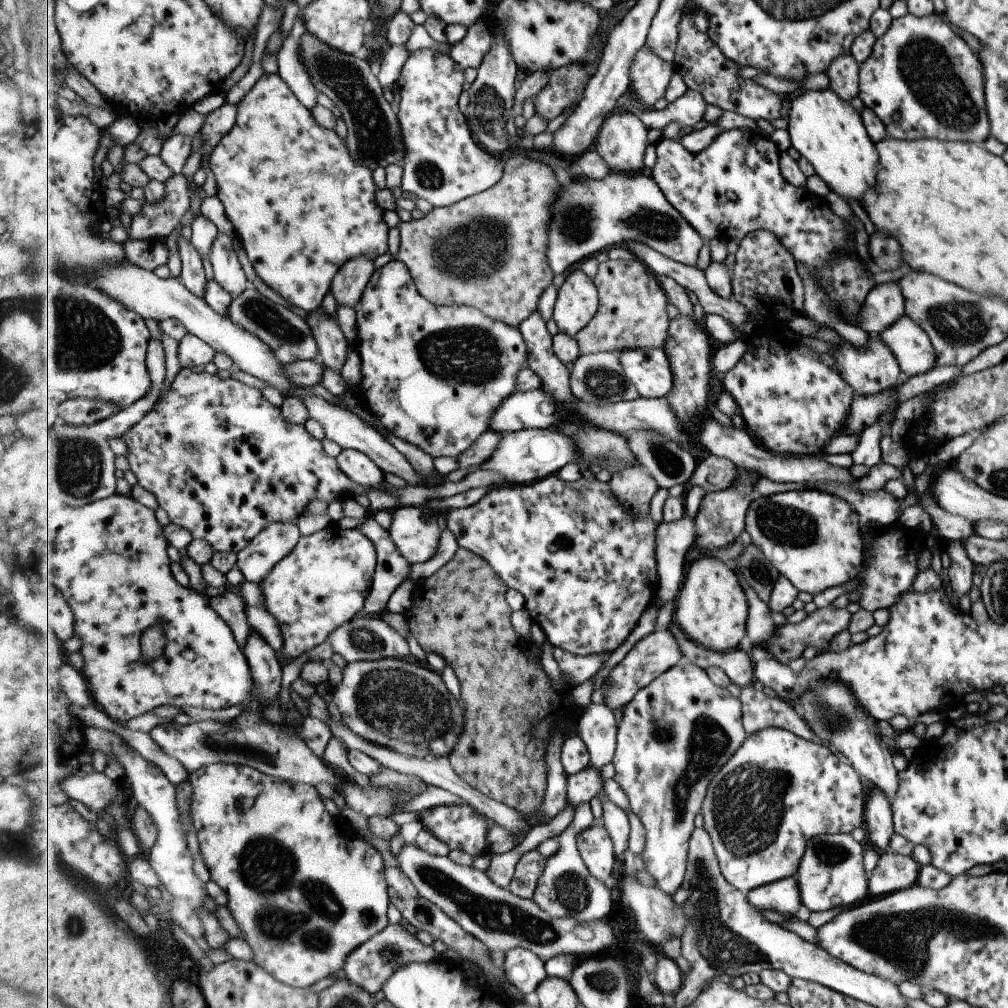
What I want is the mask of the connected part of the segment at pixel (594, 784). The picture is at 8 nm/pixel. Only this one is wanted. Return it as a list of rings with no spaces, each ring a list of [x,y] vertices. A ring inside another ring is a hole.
[[[587,766],[579,774],[569,775],[567,781],[568,802],[573,806],[591,802],[605,788],[605,779],[595,766]]]

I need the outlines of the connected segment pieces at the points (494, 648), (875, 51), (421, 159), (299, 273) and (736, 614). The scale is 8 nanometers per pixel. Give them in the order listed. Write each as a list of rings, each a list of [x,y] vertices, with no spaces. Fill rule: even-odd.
[[[459,547],[455,558],[445,564],[439,572],[435,572],[433,576],[424,579],[424,590],[416,594],[414,604],[415,606],[409,611],[407,615],[407,623],[409,626],[410,633],[413,633],[415,638],[421,643],[421,646],[426,652],[437,654],[445,660],[445,663],[452,668],[455,676],[457,677],[461,686],[461,698],[464,699],[465,708],[465,728],[459,743],[456,748],[453,748],[453,752],[449,756],[452,766],[456,769],[459,776],[470,784],[473,788],[481,791],[485,796],[489,796],[493,800],[497,800],[501,804],[506,804],[515,810],[518,810],[521,814],[525,815],[526,818],[531,816],[537,816],[543,812],[543,805],[545,804],[545,796],[548,792],[548,764],[547,756],[549,756],[549,744],[551,744],[551,738],[555,734],[559,734],[563,728],[563,732],[569,732],[569,728],[575,728],[578,733],[579,722],[581,722],[581,716],[585,714],[586,708],[577,708],[577,684],[573,684],[571,680],[567,680],[563,676],[563,686],[561,688],[555,688],[551,678],[547,676],[547,672],[543,668],[543,665],[535,664],[527,658],[526,642],[515,632],[513,624],[511,624],[511,606],[507,604],[507,590],[508,584],[505,580],[495,572],[492,564],[485,558],[481,558],[479,555],[475,555],[473,551],[467,550],[466,548]]]
[[[935,12],[922,17],[907,13],[892,20],[885,34],[875,39],[869,58],[858,64],[858,80],[857,97],[881,120],[889,138],[929,136],[979,144],[990,136],[977,53]]]
[[[416,50],[405,62],[396,88],[400,93],[397,118],[407,150],[402,165],[404,195],[423,198],[433,207],[451,206],[500,182],[505,163],[477,144],[468,117],[459,110],[459,96],[465,96],[465,68],[436,50]]]
[[[279,73],[262,75],[237,108],[235,128],[223,136],[211,153],[217,196],[259,278],[271,286],[279,300],[295,304],[307,313],[315,312],[345,263],[357,256],[377,260],[389,250],[391,230],[383,220],[383,208],[377,204],[379,189],[374,171],[353,160],[346,139],[323,128]]]
[[[707,556],[687,567],[686,577],[679,591],[674,621],[697,644],[725,652],[746,645],[749,602],[744,586],[730,563]]]

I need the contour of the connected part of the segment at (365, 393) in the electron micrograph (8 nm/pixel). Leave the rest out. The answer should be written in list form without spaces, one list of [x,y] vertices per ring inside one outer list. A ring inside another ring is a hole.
[[[392,258],[384,267],[373,273],[372,279],[365,288],[363,298],[359,300],[359,304],[354,309],[356,310],[357,338],[359,341],[356,343],[356,347],[361,355],[361,362],[363,362],[363,382],[357,391],[363,398],[364,405],[391,434],[397,434],[399,438],[425,449],[425,452],[429,452],[433,458],[437,458],[437,456],[454,456],[457,458],[467,448],[471,448],[475,444],[475,440],[478,440],[479,436],[489,430],[497,408],[501,407],[504,400],[517,390],[517,374],[523,368],[529,367],[527,356],[529,349],[519,328],[513,328],[501,320],[493,320],[472,306],[437,306],[429,302],[418,291],[416,280],[412,277],[412,272],[409,272],[409,267],[395,258]]]

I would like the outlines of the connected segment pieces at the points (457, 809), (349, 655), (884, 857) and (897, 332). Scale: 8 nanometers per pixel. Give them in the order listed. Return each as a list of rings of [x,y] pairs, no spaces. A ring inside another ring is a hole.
[[[445,805],[423,811],[419,820],[423,828],[443,840],[451,851],[461,850],[471,856],[488,851],[487,834],[492,820],[471,805]]]
[[[357,616],[351,622],[343,624],[326,640],[333,646],[335,653],[341,654],[348,663],[359,661],[378,661],[381,659],[413,658],[408,640],[405,640],[393,626],[377,618]]]
[[[890,850],[879,853],[878,862],[869,874],[869,896],[873,899],[897,892],[916,884],[919,864],[911,856]]]
[[[901,316],[877,335],[895,357],[902,379],[935,368],[935,352],[928,336],[907,316]]]

